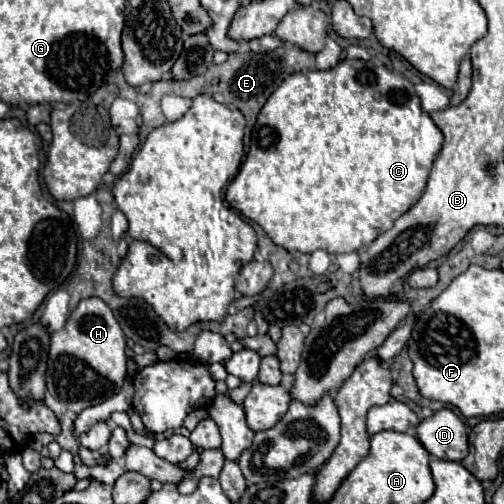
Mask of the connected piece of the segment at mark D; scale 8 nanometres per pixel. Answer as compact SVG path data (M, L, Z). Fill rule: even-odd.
M440 409L418 425L418 439L430 455L444 461L464 461L468 455L468 427L452 409Z

